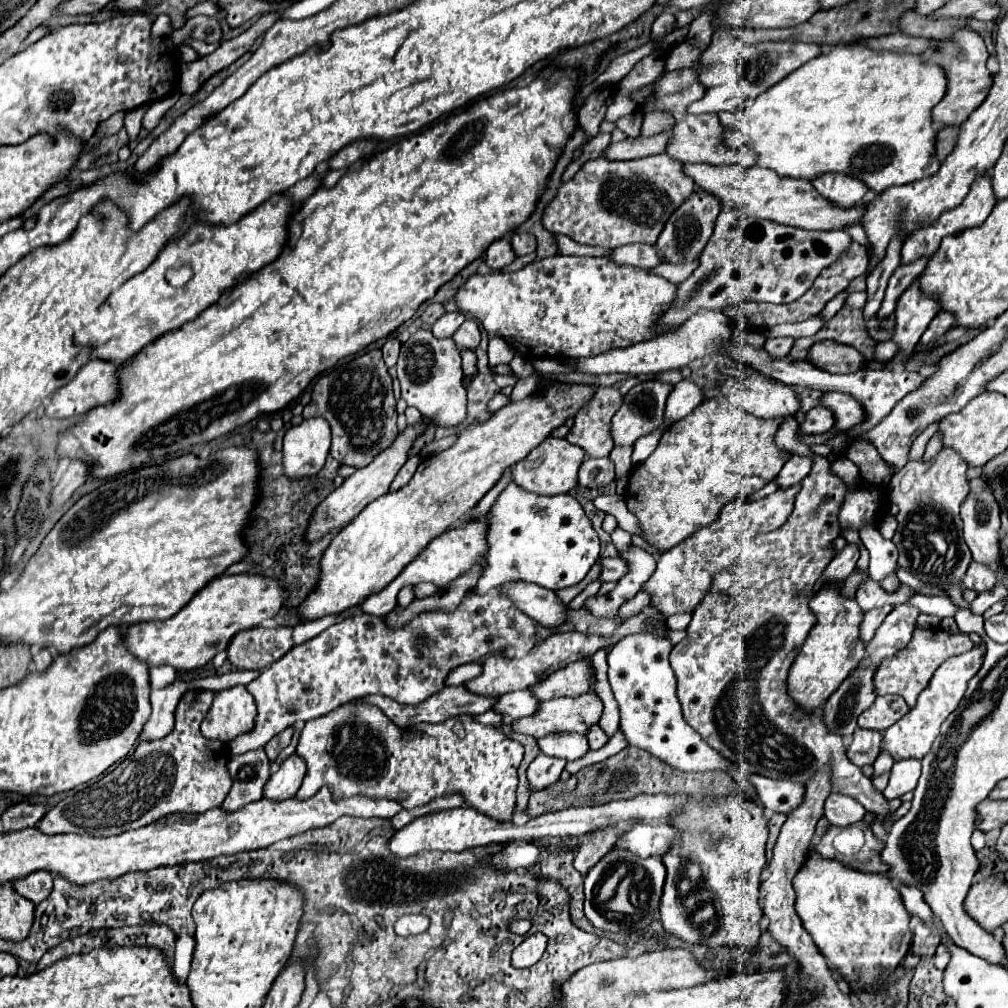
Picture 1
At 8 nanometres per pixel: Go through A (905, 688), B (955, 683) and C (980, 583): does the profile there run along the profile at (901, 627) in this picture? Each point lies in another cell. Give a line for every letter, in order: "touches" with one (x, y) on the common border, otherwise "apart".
A: touches (899, 650)
B: apart
C: apart

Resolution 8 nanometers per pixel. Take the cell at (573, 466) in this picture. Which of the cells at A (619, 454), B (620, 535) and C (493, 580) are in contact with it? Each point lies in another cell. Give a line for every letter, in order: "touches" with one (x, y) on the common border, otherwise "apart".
A: apart
B: apart
C: touches (538, 493)

